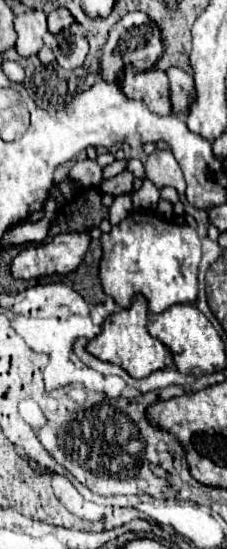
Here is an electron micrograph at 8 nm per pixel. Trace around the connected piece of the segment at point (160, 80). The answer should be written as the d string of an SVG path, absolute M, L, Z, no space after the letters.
M127 65L121 75L121 91L129 99L141 99L157 115L171 113L169 101L169 81L165 71L149 69L139 71L133 65Z

